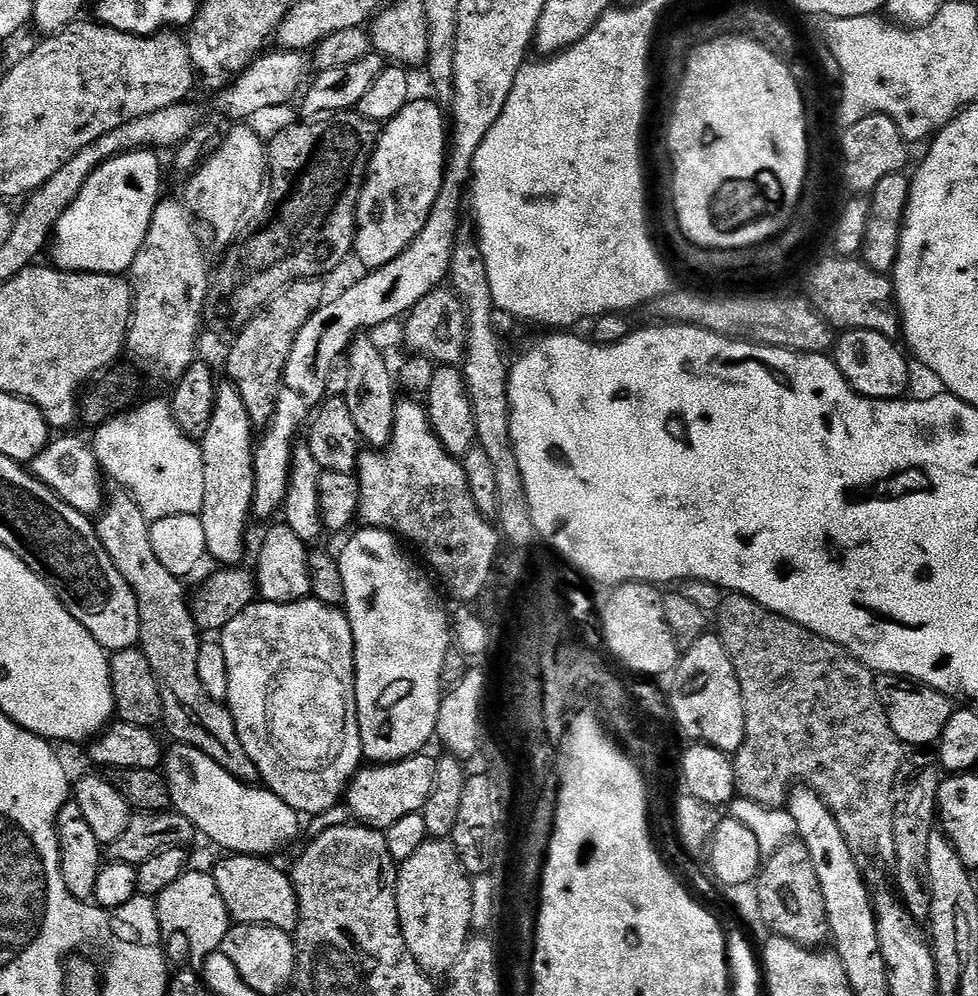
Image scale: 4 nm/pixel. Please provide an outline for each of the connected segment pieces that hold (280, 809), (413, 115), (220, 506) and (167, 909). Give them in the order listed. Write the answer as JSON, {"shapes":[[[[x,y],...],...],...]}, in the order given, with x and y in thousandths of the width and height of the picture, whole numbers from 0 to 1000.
{"shapes":[[[[183,745],[177,746],[171,752],[170,758],[166,764],[166,778],[172,784],[172,792],[176,798],[176,811],[183,815],[196,826],[197,832],[204,835],[217,847],[222,847],[233,857],[243,859],[265,859],[267,861],[278,861],[281,855],[286,855],[303,838],[307,835],[308,816],[302,815],[288,801],[284,801],[280,796],[275,795],[269,789],[257,791],[257,786],[242,782],[236,779],[223,765],[211,761],[200,751],[195,751],[192,747]]],[[[442,98],[418,99],[416,106],[392,126],[368,186],[368,198],[364,200],[362,257],[373,265],[373,270],[403,263],[436,227],[436,219],[454,186],[459,141],[455,109]]],[[[235,384],[222,389],[221,403],[217,408],[211,436],[203,443],[209,469],[209,499],[204,523],[211,532],[211,555],[225,568],[245,568],[249,563],[249,533],[254,530],[254,518],[259,517],[258,500],[260,480],[260,427],[247,408],[247,400]]],[[[193,873],[178,886],[178,890],[170,890],[166,898],[158,901],[160,921],[164,927],[165,945],[171,946],[188,960],[193,956],[196,960],[213,962],[216,956],[226,955],[229,943],[235,931],[235,921],[231,914],[231,906],[227,906],[227,898],[223,898],[223,890],[212,874]]]]}

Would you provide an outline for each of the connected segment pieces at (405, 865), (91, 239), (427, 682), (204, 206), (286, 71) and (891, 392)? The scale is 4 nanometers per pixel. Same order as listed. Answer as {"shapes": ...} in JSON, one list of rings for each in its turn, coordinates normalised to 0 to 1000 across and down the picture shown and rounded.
{"shapes":[[[[438,841],[405,871],[405,913],[418,958],[435,979],[457,981],[484,939],[483,886],[458,843]]],[[[158,152],[130,153],[110,161],[82,188],[80,199],[63,215],[57,224],[51,242],[52,264],[66,273],[103,273],[109,277],[127,275],[134,270],[141,251],[147,246],[149,235],[161,205],[166,200],[164,194],[164,161]]],[[[372,528],[367,532],[369,534],[362,535],[360,543],[346,554],[352,589],[350,610],[362,637],[364,720],[368,730],[368,753],[373,764],[392,769],[433,756],[437,752],[434,750],[443,746],[452,702],[452,661],[456,661],[464,639],[460,634],[460,614],[458,618],[450,603],[451,595],[447,587],[442,587],[434,579],[435,571],[409,551],[410,543],[390,530]]],[[[237,127],[237,130],[235,130],[233,133],[233,138],[231,138],[230,141],[222,147],[221,154],[219,154],[219,149],[219,152],[212,158],[212,160],[210,160],[209,164],[206,165],[199,173],[195,174],[195,176],[191,178],[192,186],[190,186],[188,189],[188,197],[186,196],[186,204],[188,208],[192,210],[193,214],[200,216],[201,213],[201,215],[204,216],[206,219],[209,220],[215,228],[217,228],[218,239],[221,240],[223,244],[229,245],[228,247],[236,246],[238,242],[240,242],[242,238],[246,236],[247,230],[245,230],[245,228],[247,228],[248,225],[251,228],[252,222],[255,220],[256,214],[260,206],[263,204],[264,198],[271,192],[272,189],[272,178],[274,175],[274,158],[272,156],[272,145],[269,140],[266,142],[266,137],[261,133],[260,130],[254,128],[258,127]]],[[[281,51],[263,56],[251,72],[246,72],[238,83],[220,97],[223,115],[234,116],[237,122],[254,122],[257,121],[254,120],[257,116],[262,116],[265,112],[274,112],[277,108],[288,107],[303,91],[304,93],[308,91],[312,83],[312,57],[305,52]]],[[[867,331],[862,334],[863,337],[854,342],[853,360],[861,380],[879,398],[884,398],[887,402],[918,402],[925,397],[928,390],[928,361],[929,358],[923,352],[919,353],[915,349],[913,342],[907,337],[891,333],[890,331]]]]}

